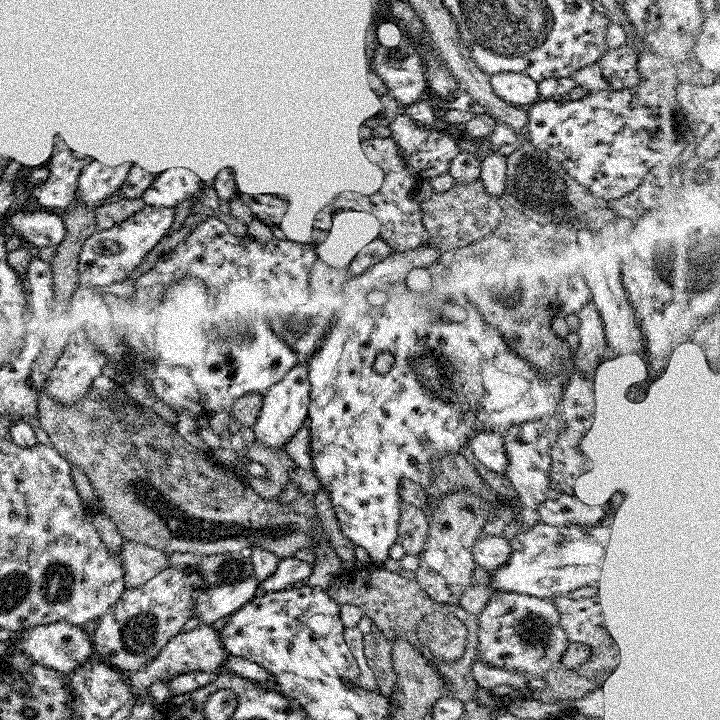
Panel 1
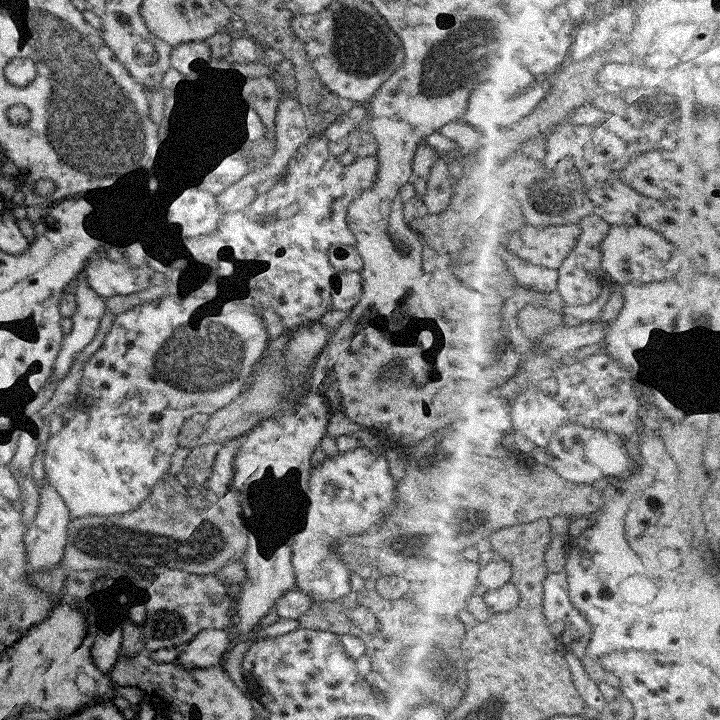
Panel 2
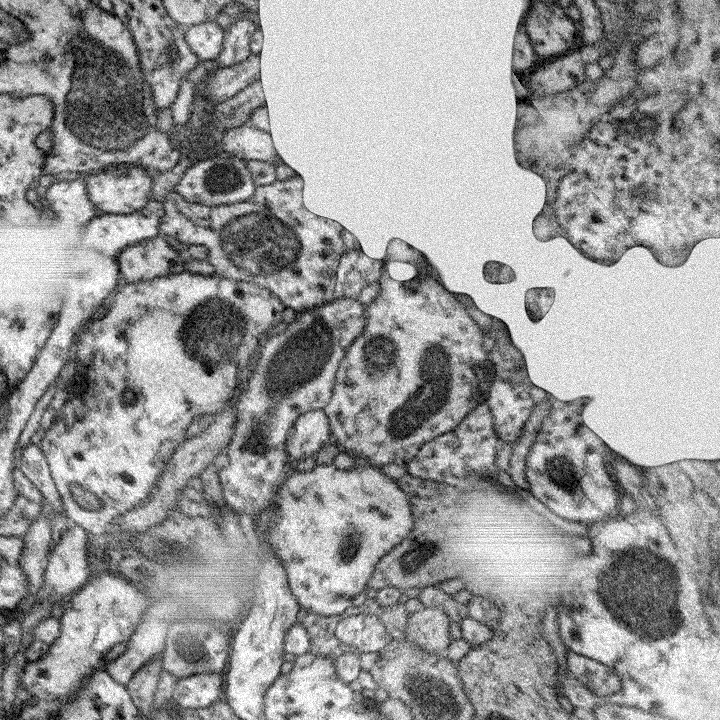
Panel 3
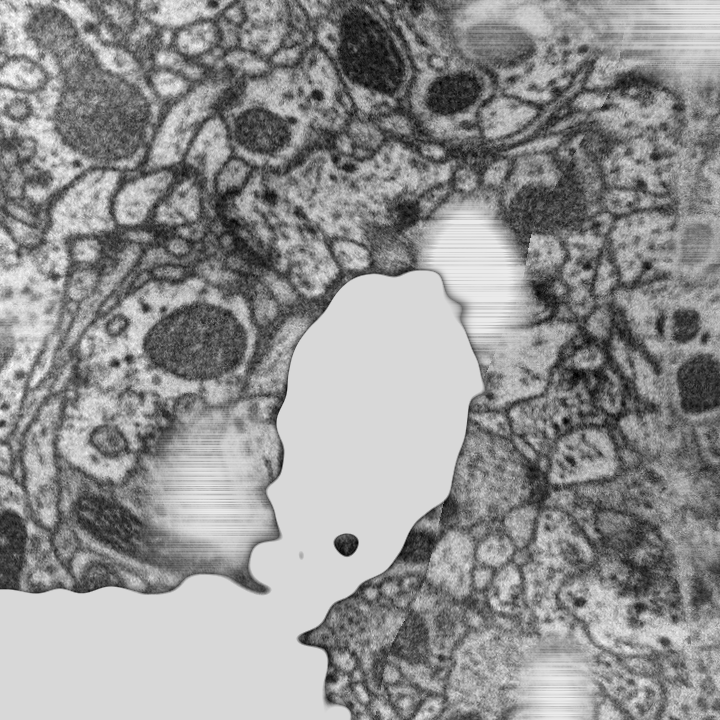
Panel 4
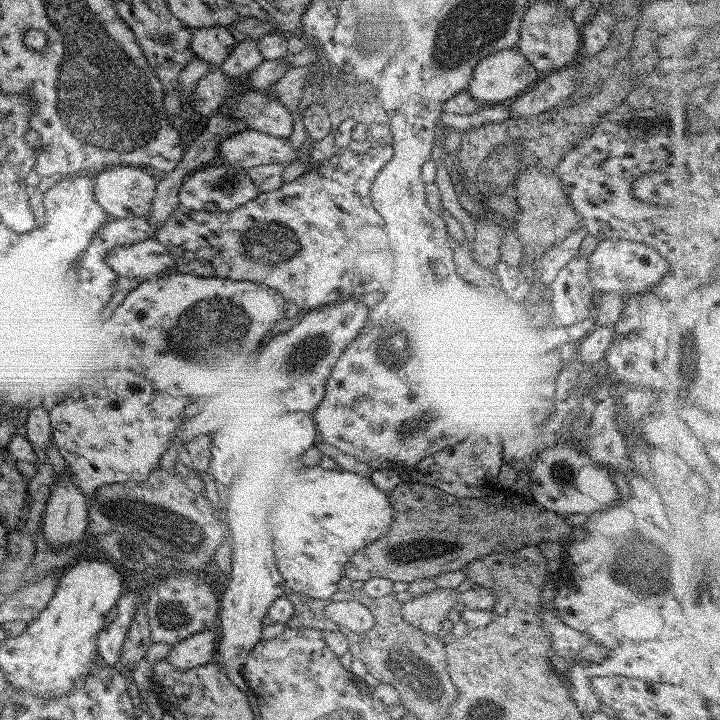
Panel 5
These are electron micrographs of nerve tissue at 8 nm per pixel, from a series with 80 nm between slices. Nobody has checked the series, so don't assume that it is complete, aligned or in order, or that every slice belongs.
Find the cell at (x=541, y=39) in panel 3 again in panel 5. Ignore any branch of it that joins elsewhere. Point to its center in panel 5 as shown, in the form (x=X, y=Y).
(x=550, y=40)

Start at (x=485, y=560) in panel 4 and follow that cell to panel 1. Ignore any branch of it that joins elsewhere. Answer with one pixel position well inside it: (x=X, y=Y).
(x=490, y=552)

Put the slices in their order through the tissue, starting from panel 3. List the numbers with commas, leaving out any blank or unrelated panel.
3, 5, 2, 4, 1

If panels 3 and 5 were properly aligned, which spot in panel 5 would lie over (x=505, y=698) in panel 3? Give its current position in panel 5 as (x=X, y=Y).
(x=497, y=682)

